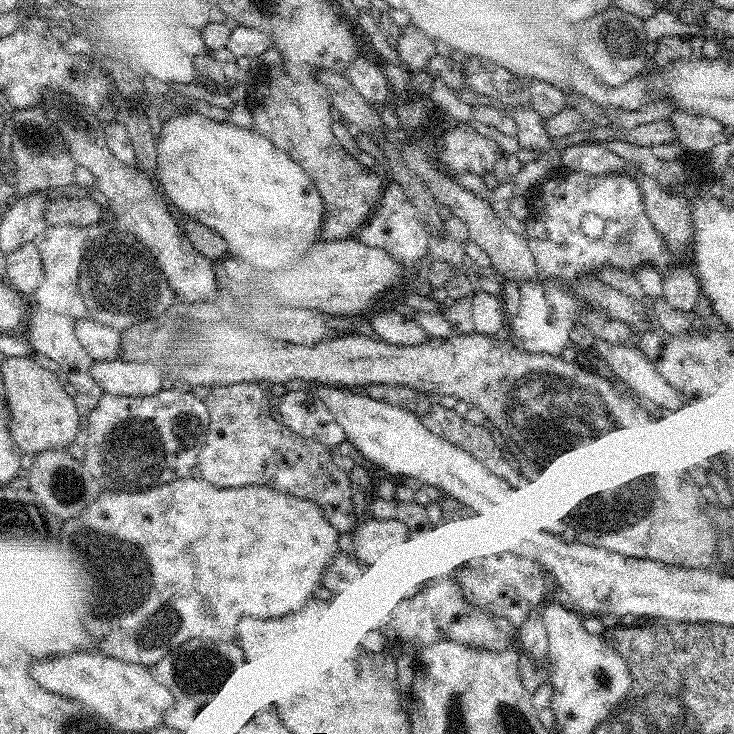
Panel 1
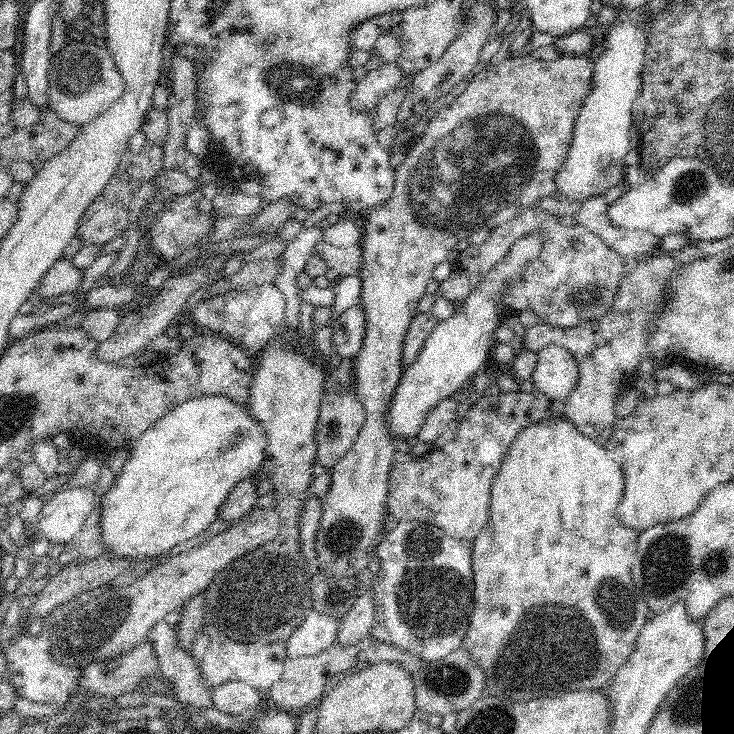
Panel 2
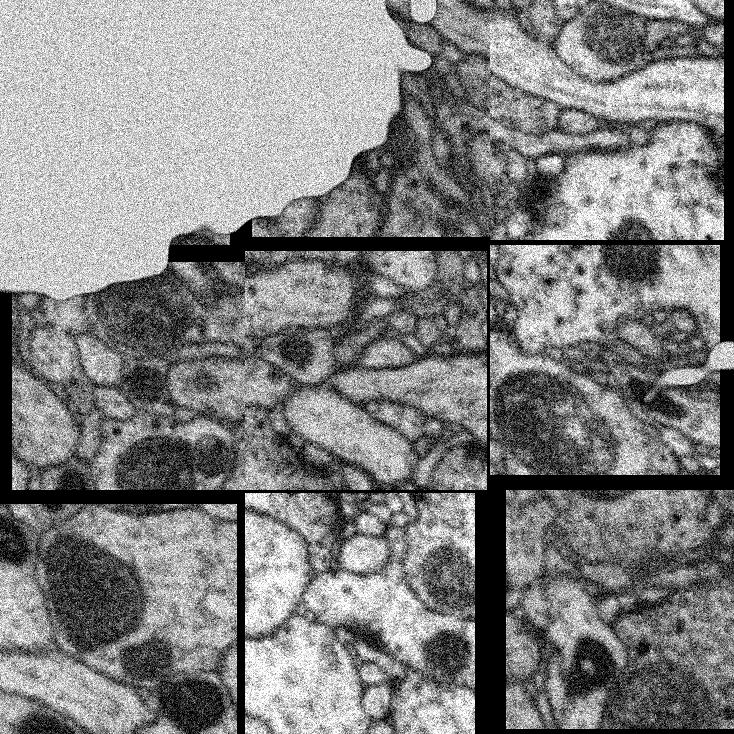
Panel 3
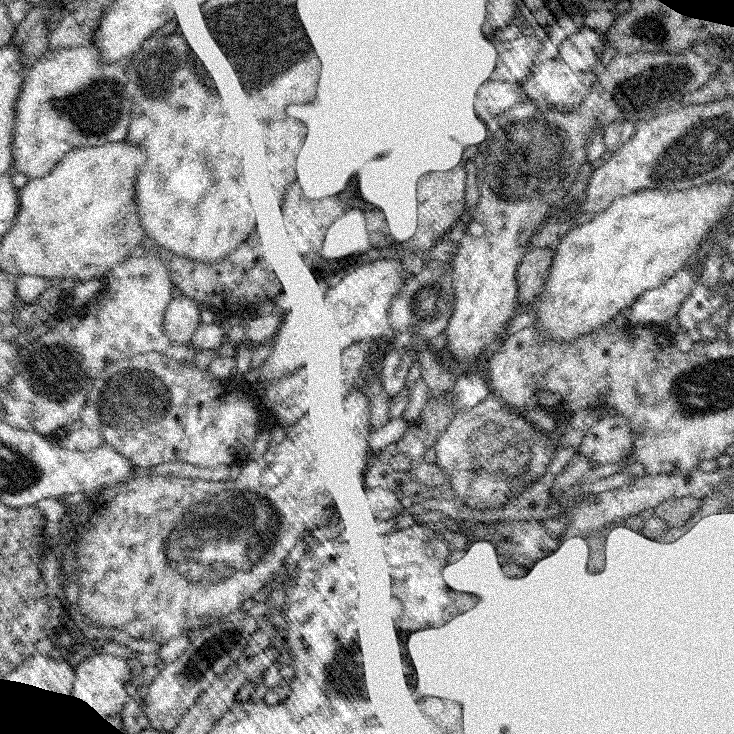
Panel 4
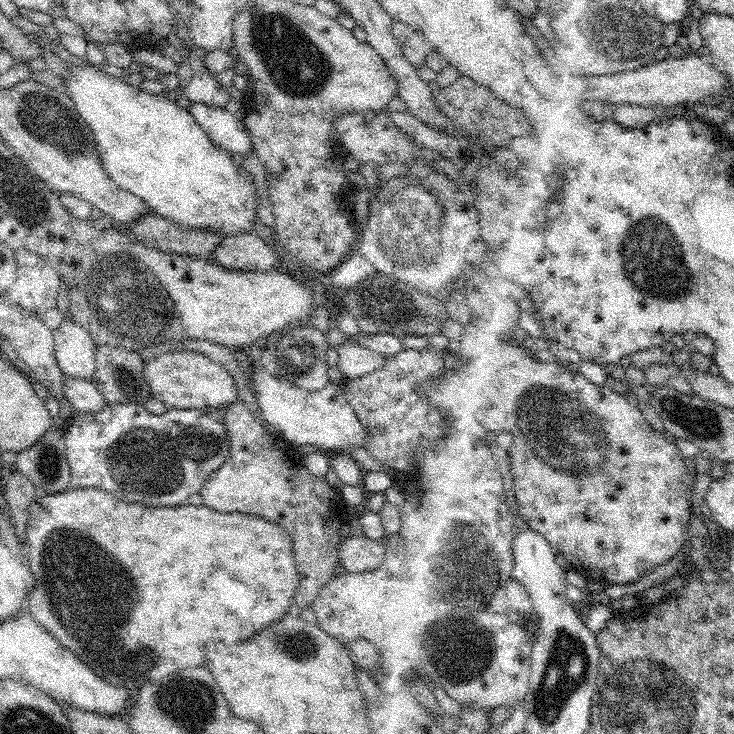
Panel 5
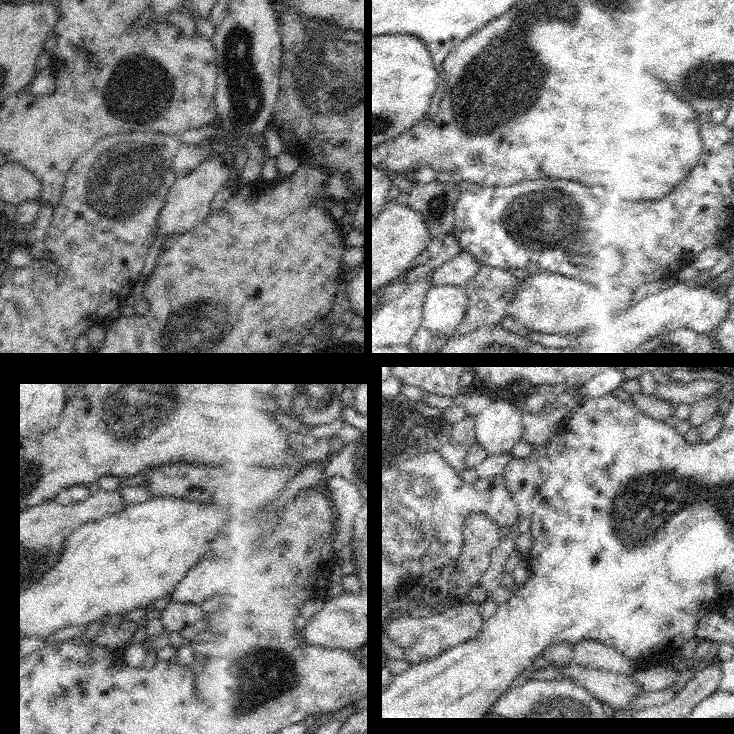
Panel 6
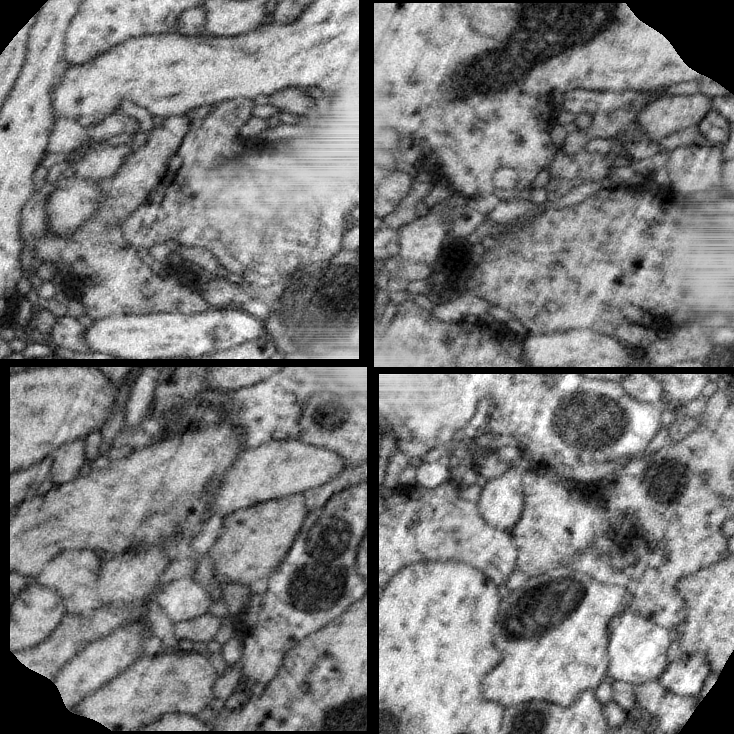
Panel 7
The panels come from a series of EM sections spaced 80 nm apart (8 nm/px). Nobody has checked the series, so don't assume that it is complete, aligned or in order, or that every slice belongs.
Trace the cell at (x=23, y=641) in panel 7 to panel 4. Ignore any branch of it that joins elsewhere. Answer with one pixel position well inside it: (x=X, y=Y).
(x=581, y=52)

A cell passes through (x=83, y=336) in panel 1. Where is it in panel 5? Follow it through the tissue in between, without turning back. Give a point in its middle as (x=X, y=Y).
(x=75, y=349)

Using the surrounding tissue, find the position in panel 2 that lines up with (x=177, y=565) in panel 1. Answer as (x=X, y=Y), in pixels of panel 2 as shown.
(x=555, y=572)

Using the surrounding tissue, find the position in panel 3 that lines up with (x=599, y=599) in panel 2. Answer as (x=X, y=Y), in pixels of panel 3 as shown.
(x=156, y=639)

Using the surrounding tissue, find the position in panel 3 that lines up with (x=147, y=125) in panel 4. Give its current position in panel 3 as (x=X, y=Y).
(x=188, y=654)

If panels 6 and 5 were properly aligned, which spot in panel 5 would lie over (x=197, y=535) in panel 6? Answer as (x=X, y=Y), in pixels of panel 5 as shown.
(x=210, y=183)

